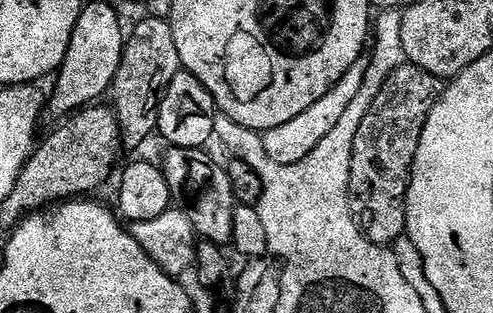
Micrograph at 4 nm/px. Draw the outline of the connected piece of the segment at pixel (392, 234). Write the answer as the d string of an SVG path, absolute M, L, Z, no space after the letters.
M403 64L390 75L387 83L383 83L383 91L379 91L375 103L371 103L371 111L367 111L363 123L359 123L351 155L349 208L359 218L365 236L373 245L392 246L405 233L405 200L409 194L409 179L413 175L413 160L419 151L423 127L442 92L443 85L438 77L414 65Z

